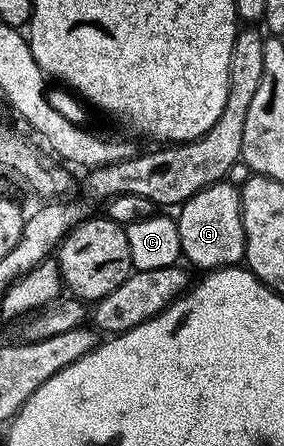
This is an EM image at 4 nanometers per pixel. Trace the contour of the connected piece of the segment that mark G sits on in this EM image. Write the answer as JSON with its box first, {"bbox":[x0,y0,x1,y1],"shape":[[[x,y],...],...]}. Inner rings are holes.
{"bbox":[175,180,244,271],"shape":[[[225,180],[194,192],[175,215],[180,237],[180,253],[185,263],[201,266],[201,271],[220,270],[244,262],[244,221],[240,211],[240,191]]]}

